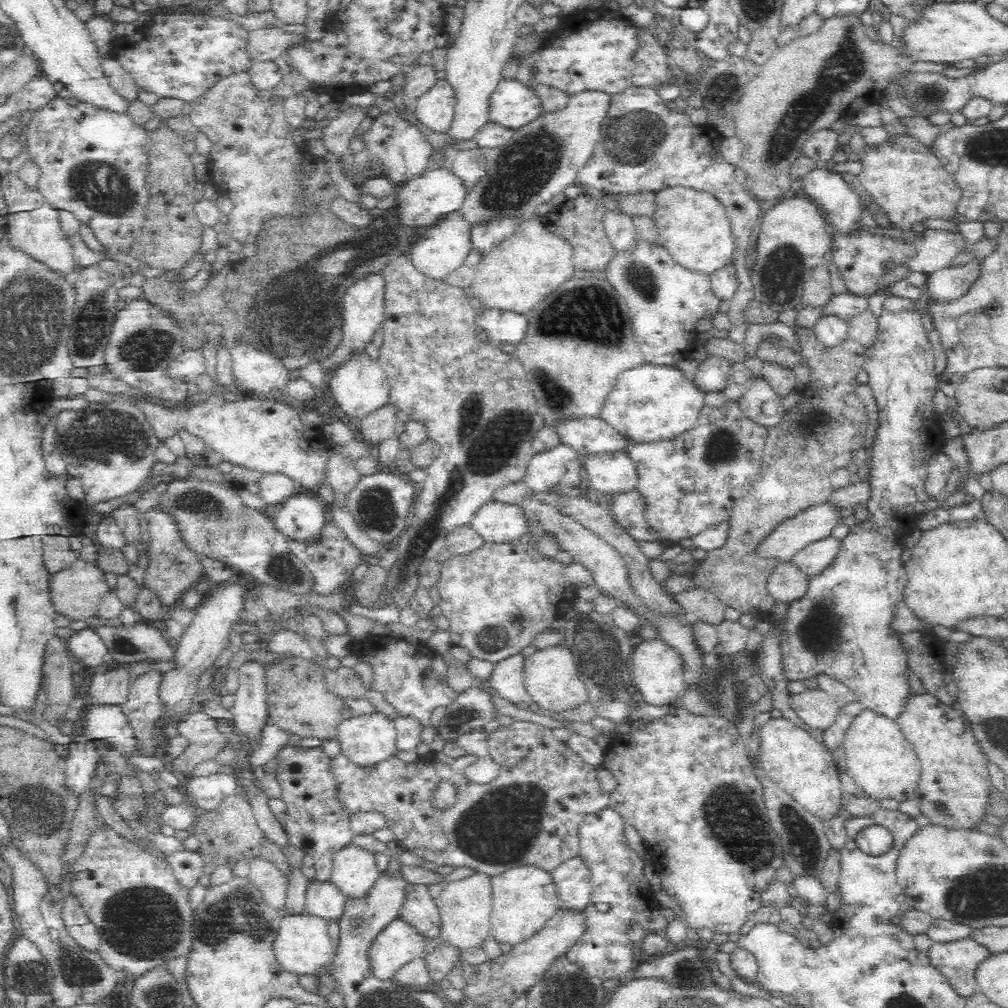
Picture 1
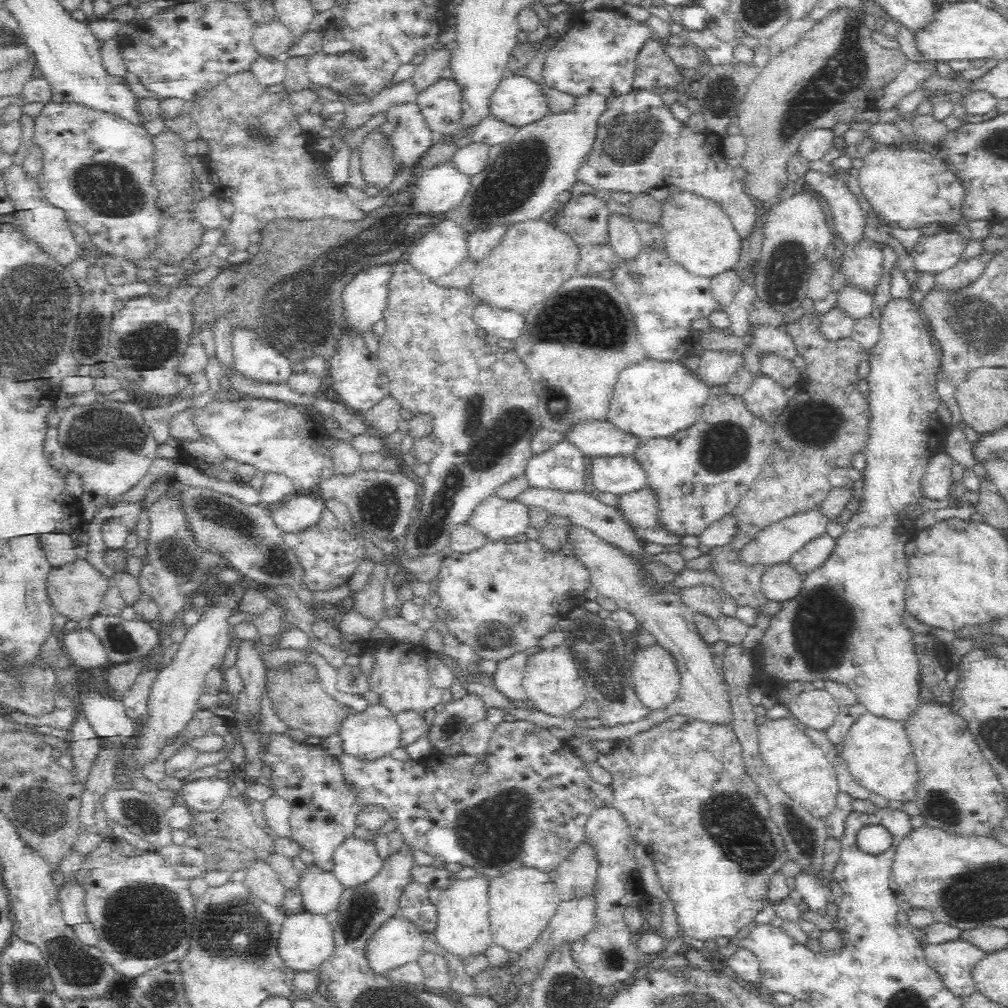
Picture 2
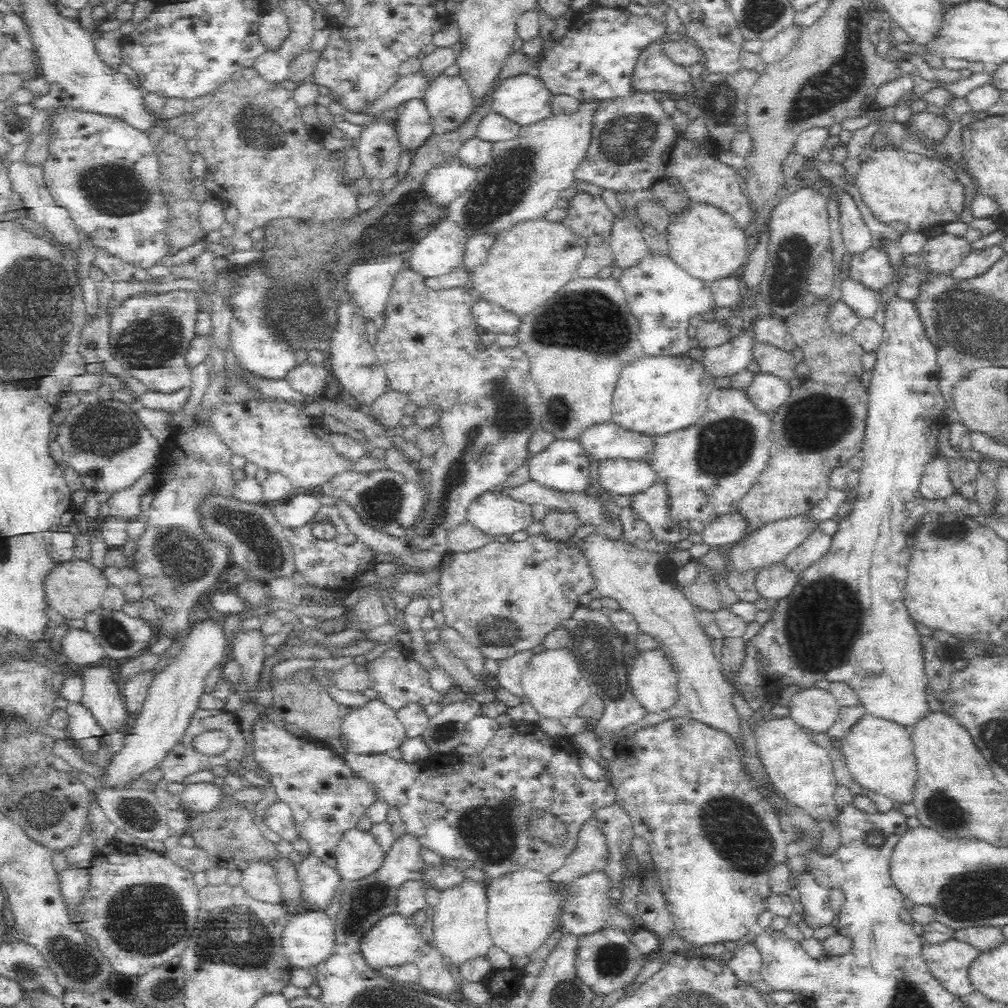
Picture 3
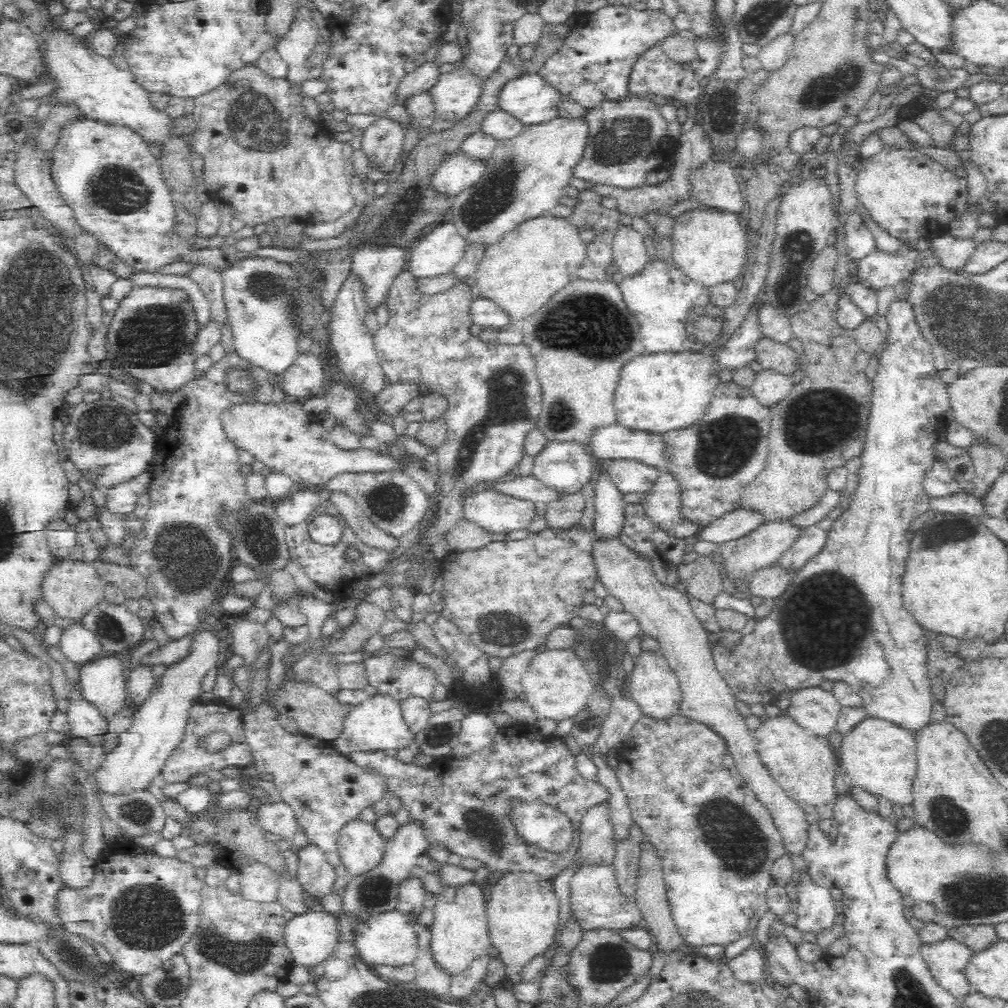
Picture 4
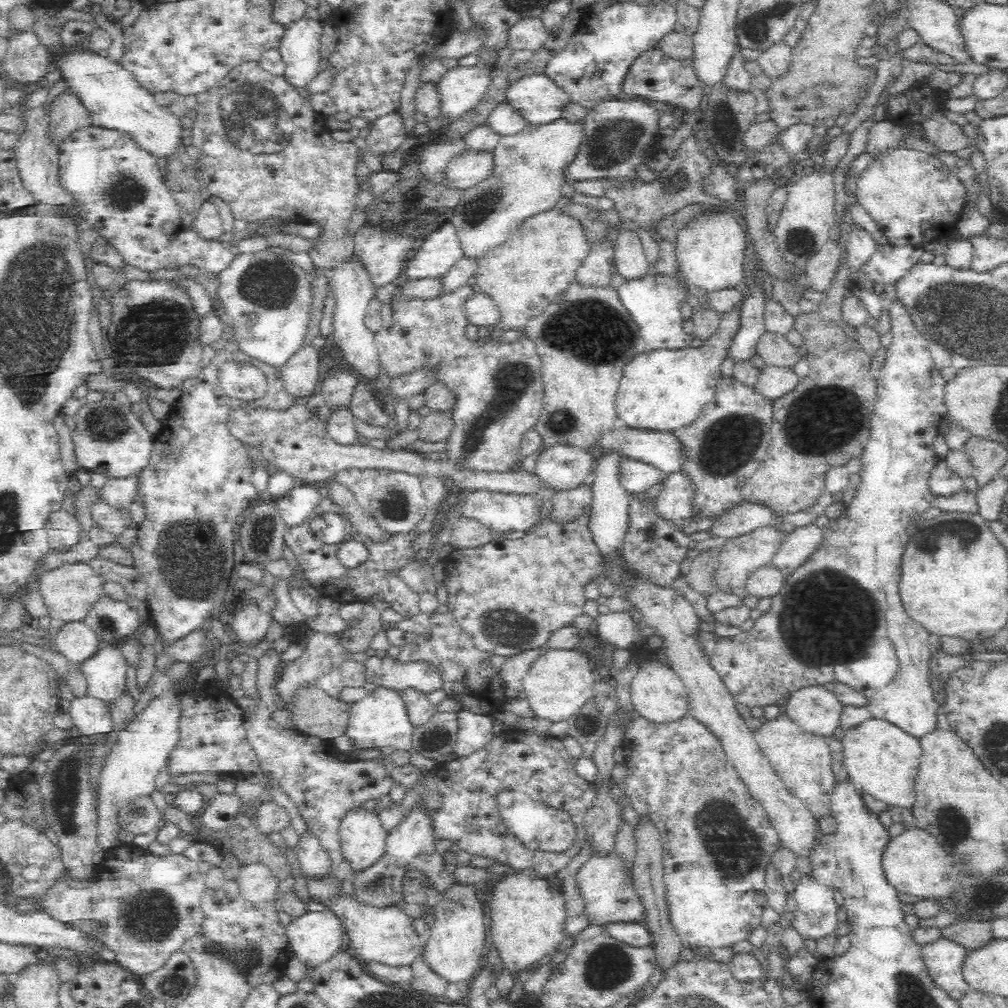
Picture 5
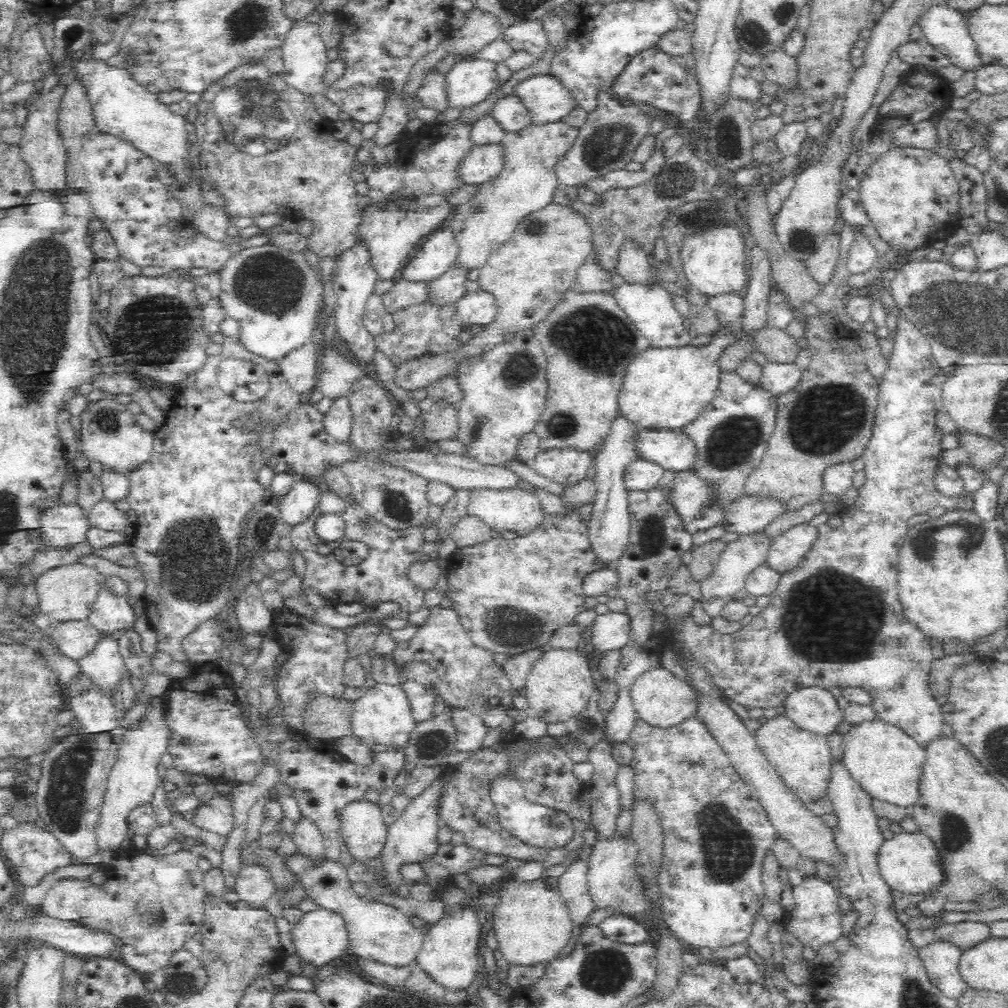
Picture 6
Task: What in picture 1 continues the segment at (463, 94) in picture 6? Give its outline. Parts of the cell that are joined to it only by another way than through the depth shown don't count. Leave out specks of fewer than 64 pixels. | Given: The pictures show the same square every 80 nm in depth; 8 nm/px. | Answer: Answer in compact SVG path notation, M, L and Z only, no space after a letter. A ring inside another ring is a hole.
M437 79L418 101L412 110L417 119L434 132L446 132L452 122L454 94L450 84Z

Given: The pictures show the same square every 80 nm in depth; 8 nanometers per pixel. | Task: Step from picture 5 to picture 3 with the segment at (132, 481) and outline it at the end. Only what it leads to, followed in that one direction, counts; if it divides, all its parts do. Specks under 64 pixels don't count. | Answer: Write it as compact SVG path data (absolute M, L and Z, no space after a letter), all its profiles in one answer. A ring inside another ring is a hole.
M148 471L137 480L133 487L117 492L107 502L111 508L111 514L126 522L143 518L140 510L140 498L142 498L143 493L147 492L150 484L152 484L152 473Z

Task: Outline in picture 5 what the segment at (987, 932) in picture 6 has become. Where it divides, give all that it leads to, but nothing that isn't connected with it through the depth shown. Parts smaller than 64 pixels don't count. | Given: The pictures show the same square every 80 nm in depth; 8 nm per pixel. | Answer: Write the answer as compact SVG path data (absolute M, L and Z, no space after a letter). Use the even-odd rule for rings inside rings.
M960 922L941 930L944 937L964 945L971 951L978 950L993 941L994 935L990 923Z

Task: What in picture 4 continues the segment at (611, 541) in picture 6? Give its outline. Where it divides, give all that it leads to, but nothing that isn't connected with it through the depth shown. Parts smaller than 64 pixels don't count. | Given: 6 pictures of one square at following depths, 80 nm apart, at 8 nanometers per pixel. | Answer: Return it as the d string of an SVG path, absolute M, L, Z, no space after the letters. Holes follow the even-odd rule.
M599 477L595 484L595 524L594 533L597 536L619 534L622 528L622 508L625 505L623 494L604 479Z

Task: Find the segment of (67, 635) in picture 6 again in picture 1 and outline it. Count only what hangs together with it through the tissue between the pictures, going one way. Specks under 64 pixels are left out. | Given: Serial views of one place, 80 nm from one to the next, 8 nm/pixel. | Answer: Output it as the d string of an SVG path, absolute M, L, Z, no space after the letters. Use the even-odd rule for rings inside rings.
M92 628L72 631L66 643L79 669L93 668L109 654L106 643Z

